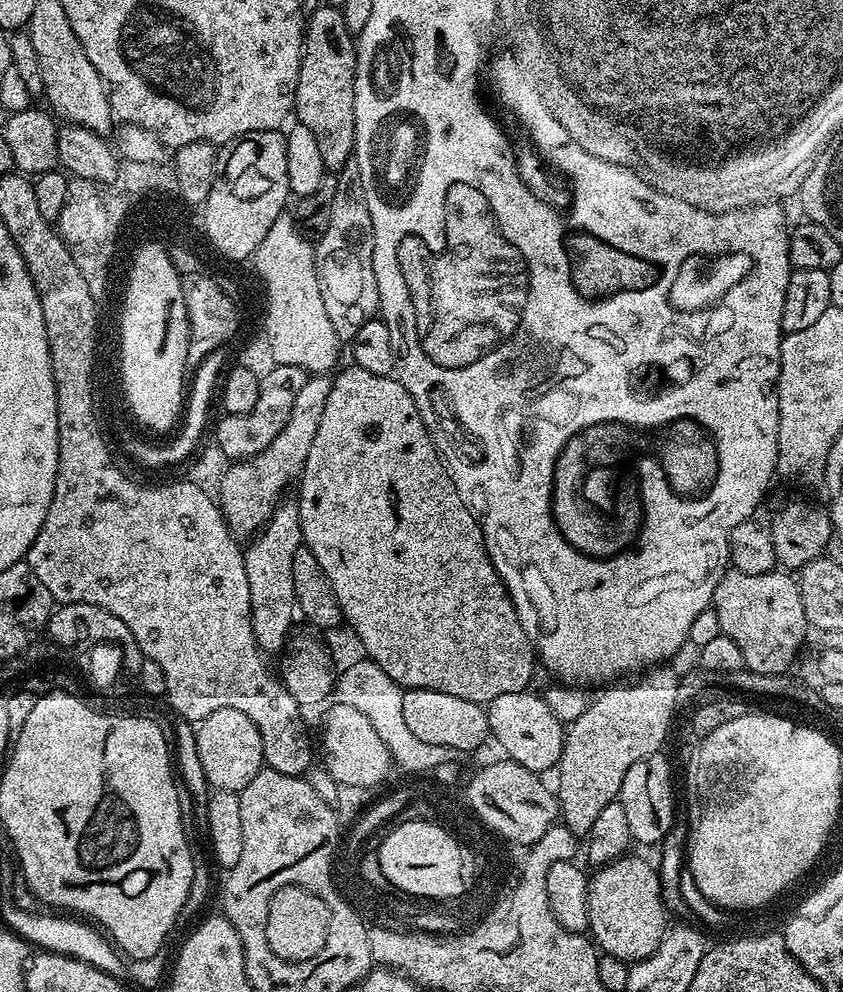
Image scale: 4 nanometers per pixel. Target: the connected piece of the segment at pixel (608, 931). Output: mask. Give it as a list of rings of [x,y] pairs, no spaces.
[[[625,854],[591,873],[588,882],[591,939],[603,955],[635,962],[650,958],[669,927],[669,913],[660,892],[660,874],[640,856]]]

